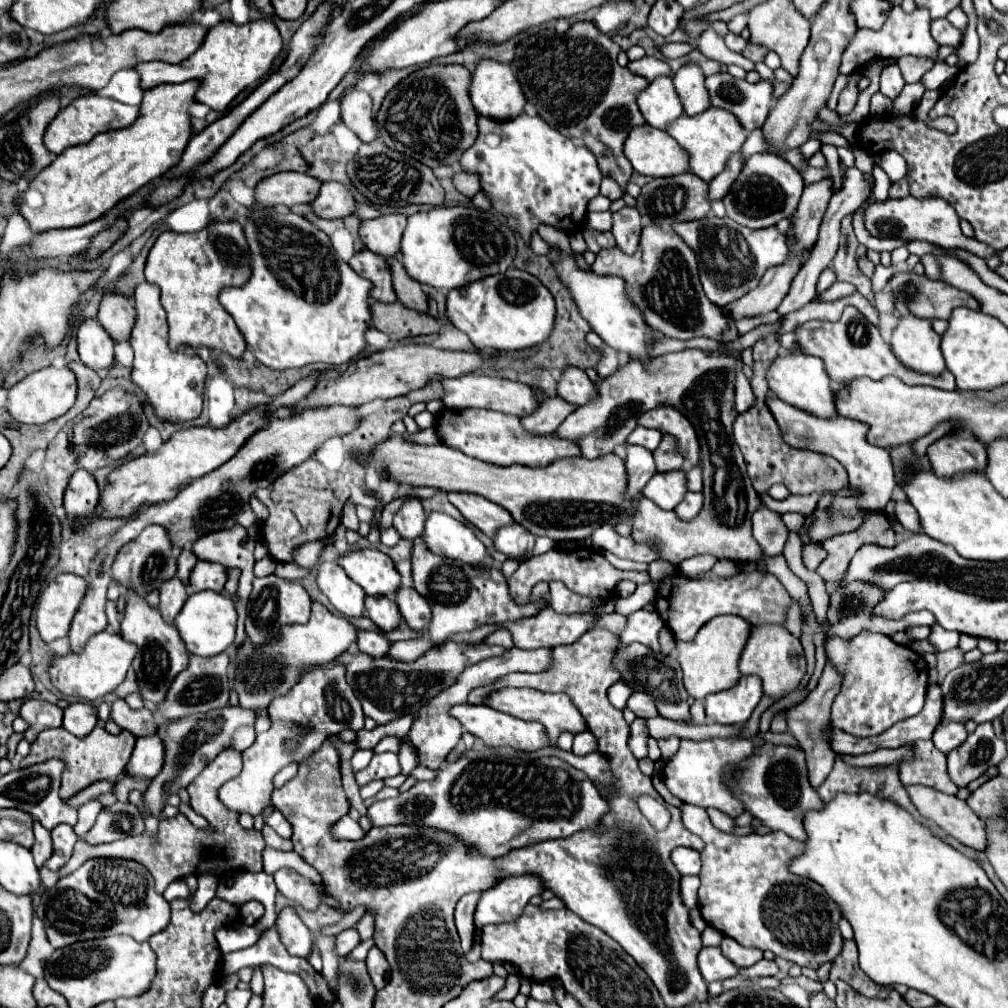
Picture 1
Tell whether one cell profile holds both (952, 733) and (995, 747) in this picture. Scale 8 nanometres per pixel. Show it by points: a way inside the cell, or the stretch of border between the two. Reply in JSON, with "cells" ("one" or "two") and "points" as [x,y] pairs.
{"cells":"two","points":[[946,755],[961,746],[967,739],[968,733]]}

